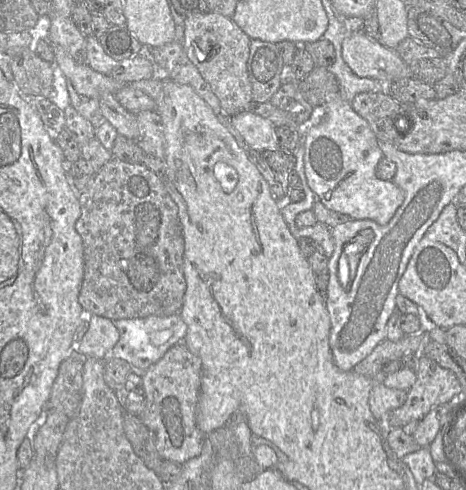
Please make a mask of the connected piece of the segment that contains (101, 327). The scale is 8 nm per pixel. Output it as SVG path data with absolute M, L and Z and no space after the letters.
M93 314L89 319L85 316L84 321L87 322L89 326L83 338L80 341L78 351L80 351L86 357L93 357L100 360L108 359L111 350L119 340L119 330L113 324L112 320L95 314Z

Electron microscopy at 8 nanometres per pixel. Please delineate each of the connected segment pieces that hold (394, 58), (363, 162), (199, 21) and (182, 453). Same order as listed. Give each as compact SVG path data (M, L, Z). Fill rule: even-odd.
M363 32L352 33L342 42L342 57L355 75L381 83L413 77L395 50L381 45Z
M339 93L327 94L324 107L325 119L308 128L304 137L304 173L309 188L315 194L315 202L320 201L326 208L347 215L352 220L372 220L381 226L387 225L402 205L404 192L392 180L377 177L376 167L384 157L374 132Z
M208 12L190 16L184 20L184 39L181 44L187 57L188 53L195 53L198 60L197 65L195 65L196 68L219 99L222 111L229 116L247 110L249 104L252 102L251 83L247 73L250 41L251 39L231 18L227 18L221 14Z
M179 342L142 375L145 409L139 417L150 431L155 448L163 460L183 464L199 456L203 449L204 434L196 422L201 370L201 359L184 342Z

